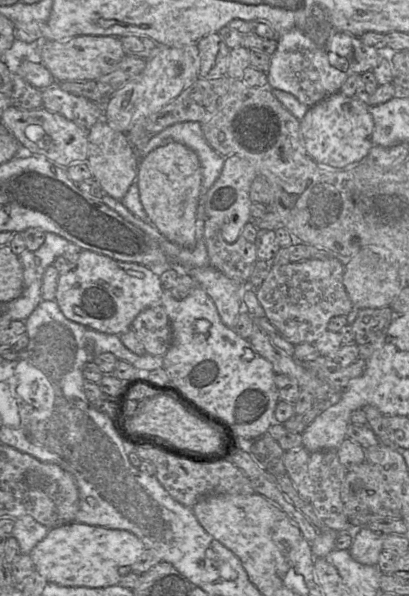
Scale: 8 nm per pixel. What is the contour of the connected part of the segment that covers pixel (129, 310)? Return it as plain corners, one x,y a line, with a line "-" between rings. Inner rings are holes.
83,250
77,261
69,262
67,271
59,274
55,301
63,315
70,321
106,334
120,335
128,331
139,313
160,303
164,292
158,273
150,268
137,263
117,261
90,250

